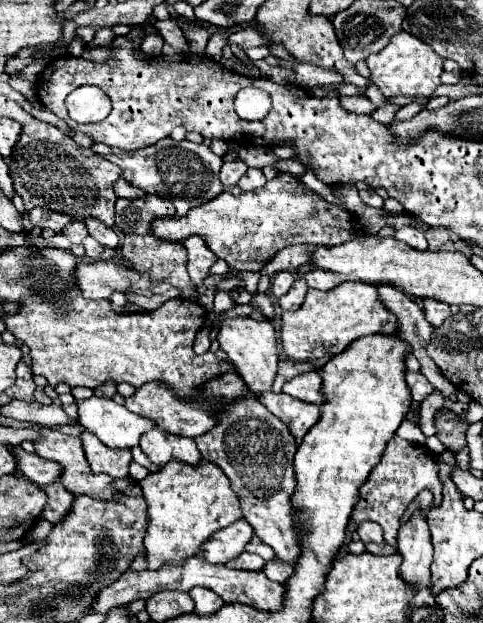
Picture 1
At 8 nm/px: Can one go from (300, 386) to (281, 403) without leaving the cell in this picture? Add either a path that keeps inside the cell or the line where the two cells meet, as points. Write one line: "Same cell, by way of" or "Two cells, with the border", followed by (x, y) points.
Two cells, with the border (282, 393), (289, 394), (290, 396), (292, 396), (292, 398), (297, 398), (298, 400), (302, 400), (302, 402), (309, 402), (310, 404), (319, 405)

